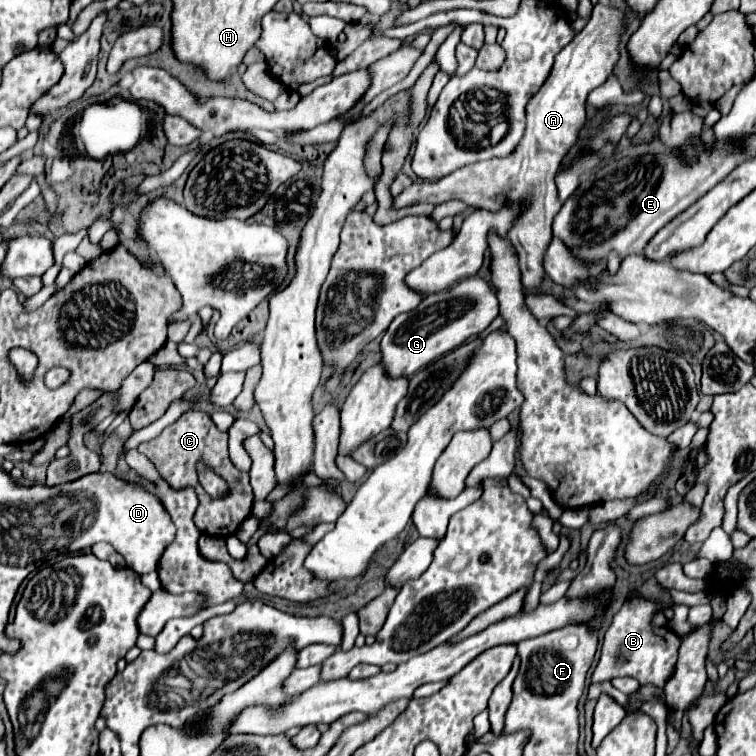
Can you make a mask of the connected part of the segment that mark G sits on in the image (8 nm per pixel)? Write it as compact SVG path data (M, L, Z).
M465 278L453 288L427 296L421 304L405 314L399 314L381 340L381 366L389 378L409 378L433 360L459 348L471 336L481 334L499 316L499 302L489 284L479 278Z

